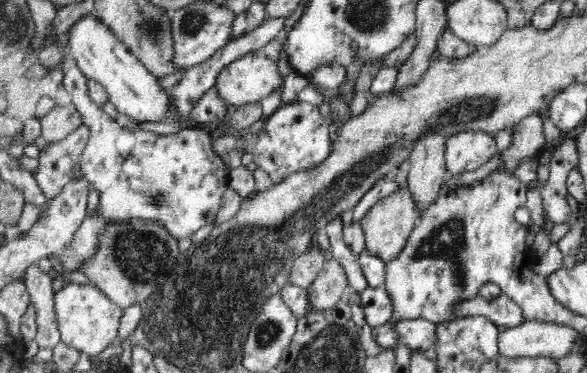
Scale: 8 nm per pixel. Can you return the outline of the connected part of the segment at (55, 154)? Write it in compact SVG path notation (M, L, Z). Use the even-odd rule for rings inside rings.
M83 122L65 141L51 144L47 151L41 153L35 178L49 200L59 196L63 187L71 181L69 170L79 161L82 148L90 137L91 126Z

